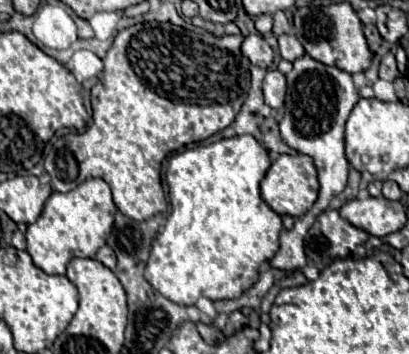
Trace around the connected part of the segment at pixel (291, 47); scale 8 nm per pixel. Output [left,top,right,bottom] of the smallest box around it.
[278,35,304,61]

